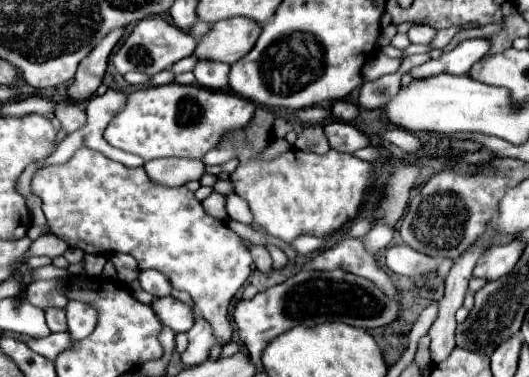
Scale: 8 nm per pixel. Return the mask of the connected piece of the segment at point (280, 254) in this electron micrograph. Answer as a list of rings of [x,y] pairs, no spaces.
[[[268,245],[267,250],[272,259],[274,259],[274,269],[282,269],[282,267],[288,263],[288,257],[286,257],[286,253],[284,253],[280,247],[276,247],[276,245]]]

